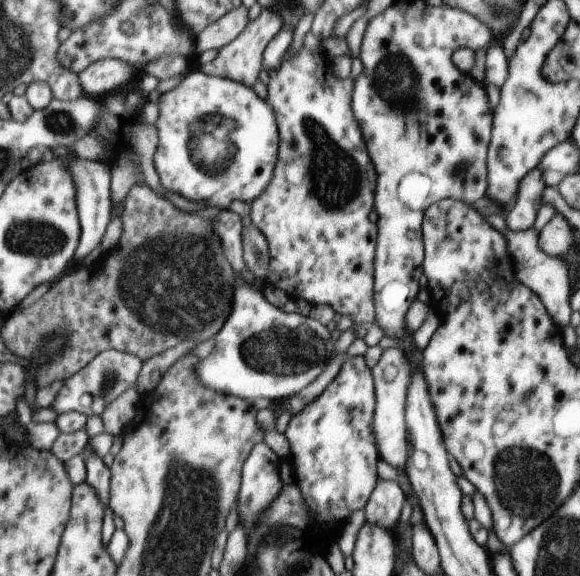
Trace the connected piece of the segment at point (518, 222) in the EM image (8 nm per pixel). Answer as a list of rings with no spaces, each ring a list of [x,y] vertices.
[[[535,167],[529,170],[517,186],[517,198],[515,198],[513,206],[507,209],[505,214],[505,226],[511,232],[527,230],[533,226],[537,211],[541,204],[541,194],[546,188],[543,182],[543,176],[539,172],[539,168]]]

